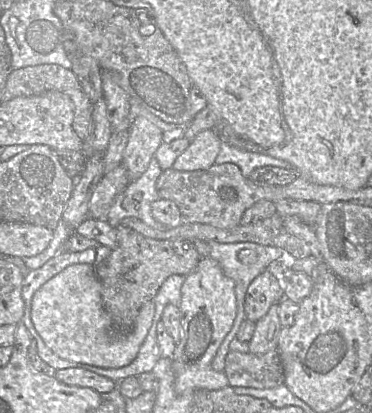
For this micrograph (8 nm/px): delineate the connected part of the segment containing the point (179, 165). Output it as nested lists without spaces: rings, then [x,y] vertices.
[[[213,129],[199,132],[177,157],[172,169],[178,171],[206,170],[215,164],[222,141]]]

